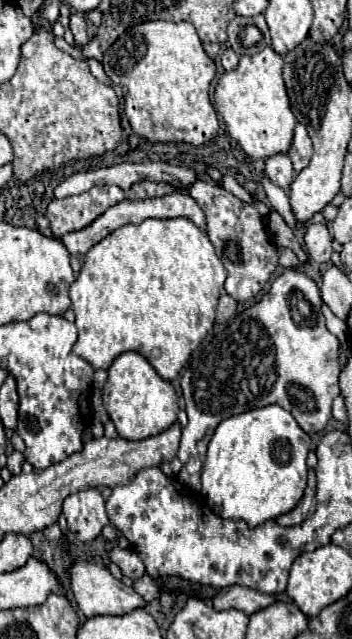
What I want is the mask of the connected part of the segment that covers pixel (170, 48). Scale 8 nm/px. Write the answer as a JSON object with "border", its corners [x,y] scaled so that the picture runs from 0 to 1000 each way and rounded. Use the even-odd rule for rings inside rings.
{"border":[[[406,34],[338,56],[293,88],[304,119],[349,138],[355,182],[372,200],[429,222],[531,222],[571,228],[622,203],[594,156],[611,100],[582,85],[543,34]]]}

